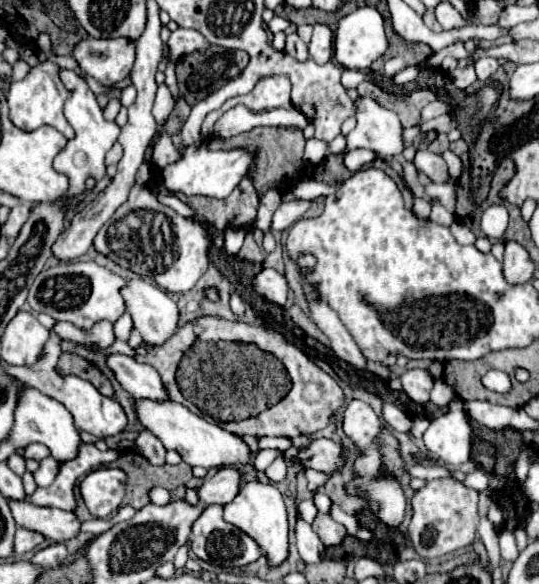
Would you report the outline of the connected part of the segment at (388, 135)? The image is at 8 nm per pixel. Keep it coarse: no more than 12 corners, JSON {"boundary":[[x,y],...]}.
{"boundary":[[371,97],[355,99],[347,149],[403,151],[401,123]]}

